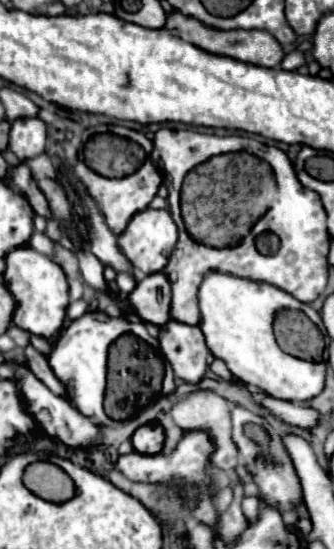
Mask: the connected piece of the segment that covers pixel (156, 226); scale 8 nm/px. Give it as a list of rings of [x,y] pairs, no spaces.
[[[143,209],[129,221],[127,229],[119,235],[119,245],[121,245],[121,251],[129,257],[129,261],[133,261],[133,265],[137,265],[141,273],[151,275],[151,273],[163,271],[171,257],[171,251],[177,245],[177,225],[171,219],[169,211],[165,209],[159,209],[159,211]]]

